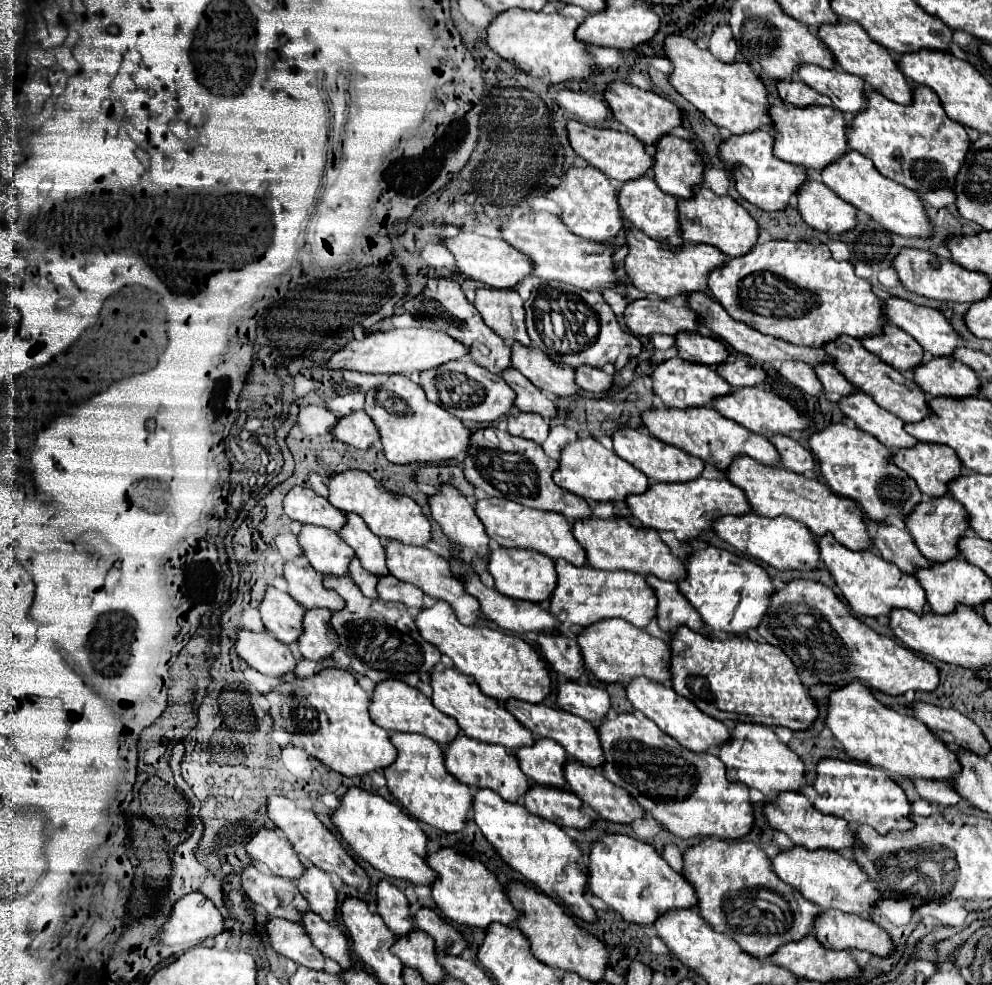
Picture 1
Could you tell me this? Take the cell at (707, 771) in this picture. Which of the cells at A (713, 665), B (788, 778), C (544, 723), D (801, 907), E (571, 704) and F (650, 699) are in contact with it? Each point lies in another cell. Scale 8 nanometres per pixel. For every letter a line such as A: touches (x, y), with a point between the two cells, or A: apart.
A: apart
B: touches (726, 772)
C: touches (601, 746)
D: touches (720, 838)
E: touches (604, 719)
F: touches (672, 737)

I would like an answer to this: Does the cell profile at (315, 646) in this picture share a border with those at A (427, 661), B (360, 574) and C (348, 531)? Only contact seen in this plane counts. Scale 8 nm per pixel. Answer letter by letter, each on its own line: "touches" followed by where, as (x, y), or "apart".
A: touches (334, 630)
B: apart
C: apart

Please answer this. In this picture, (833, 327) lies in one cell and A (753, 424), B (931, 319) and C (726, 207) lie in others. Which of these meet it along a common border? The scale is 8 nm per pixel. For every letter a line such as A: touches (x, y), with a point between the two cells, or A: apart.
A: apart
B: touches (883, 310)
C: touches (744, 254)

